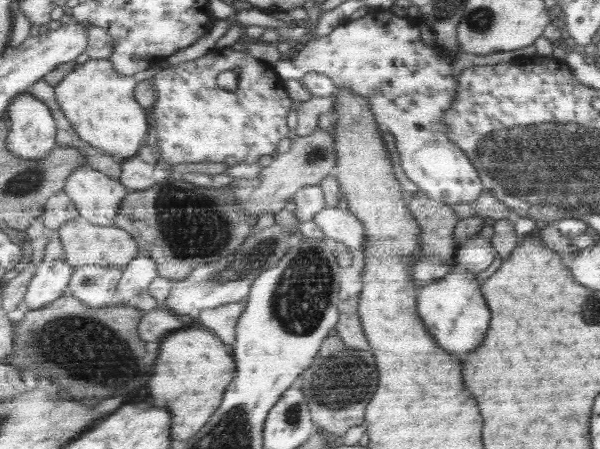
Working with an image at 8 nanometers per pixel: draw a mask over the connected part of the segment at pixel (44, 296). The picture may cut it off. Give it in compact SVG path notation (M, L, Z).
M47 230L46 235L50 240L45 249L46 258L38 274L34 275L25 300L32 311L46 307L65 296L76 271L76 267L67 261L59 231Z

